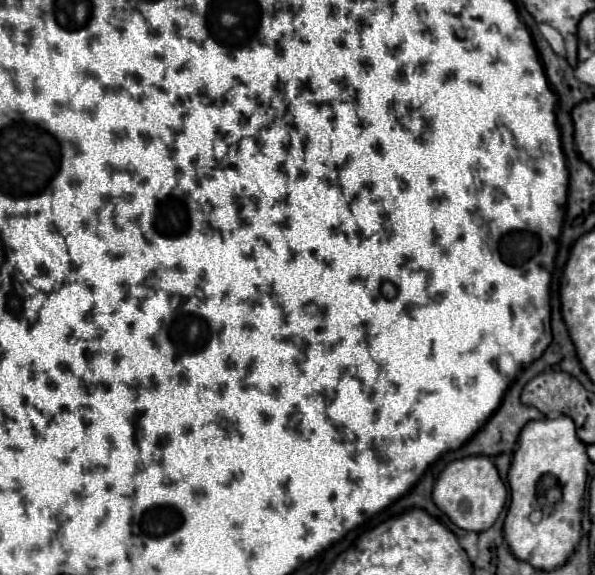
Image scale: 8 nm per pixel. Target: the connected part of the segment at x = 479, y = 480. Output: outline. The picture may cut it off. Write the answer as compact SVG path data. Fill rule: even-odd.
M467 456L451 462L439 476L433 488L433 502L443 510L455 526L467 532L483 532L493 526L507 500L507 490L497 474L497 468L487 456Z

